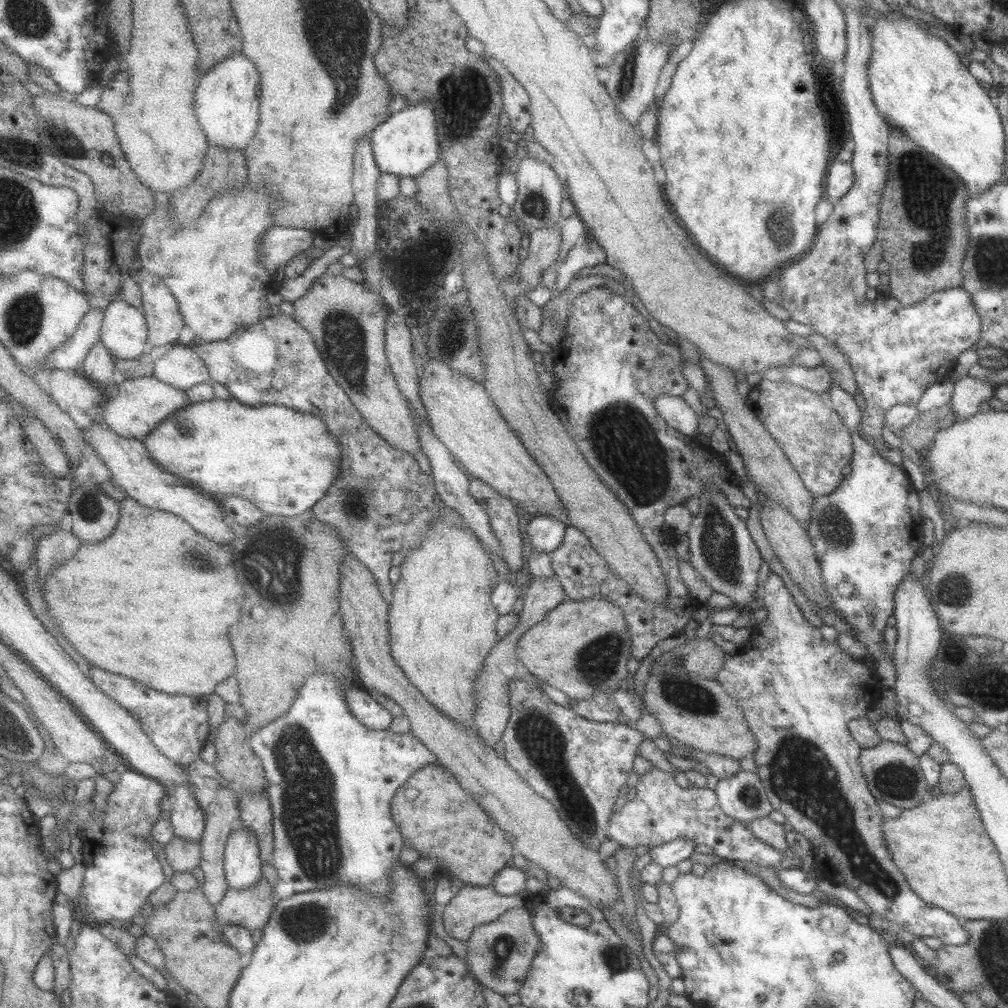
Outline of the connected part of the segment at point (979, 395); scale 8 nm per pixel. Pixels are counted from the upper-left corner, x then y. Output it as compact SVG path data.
M967 375L956 379L953 392L952 411L956 412L956 421L962 422L979 413L982 402L990 401L994 396L995 387L987 380L978 380Z

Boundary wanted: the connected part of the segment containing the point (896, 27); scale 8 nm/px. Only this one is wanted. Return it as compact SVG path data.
M883 16L871 23L872 33L872 56L868 64L868 76L870 90L878 107L880 114L884 115L886 122L890 128L894 127L900 129L906 136L909 136L918 146L926 148L930 154L934 154L944 166L952 168L962 180L964 180L968 190L970 190L970 196L974 197L974 194L980 194L991 186L994 186L998 182L1005 180L1005 162L1006 162L1006 137L1004 125L1002 124L1002 117L1000 116L998 107L988 95L988 89L979 80L976 80L969 72L968 64L965 58L960 53L954 52L954 50L940 37L932 35L926 27L922 27L918 24L918 19L894 19L888 20Z

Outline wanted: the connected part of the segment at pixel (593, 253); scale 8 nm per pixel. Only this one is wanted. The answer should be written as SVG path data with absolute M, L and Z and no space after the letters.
M590 236L564 262L556 265L558 283L554 296L560 298L570 288L578 273L584 268L592 268L606 262L605 249L597 243L593 236Z

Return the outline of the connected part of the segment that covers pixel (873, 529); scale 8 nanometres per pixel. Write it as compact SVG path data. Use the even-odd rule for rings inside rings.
M836 383L831 384L828 393L828 403L842 417L853 438L852 472L843 477L830 494L814 496L809 512L811 520L806 531L821 562L825 589L833 607L840 611L841 618L846 626L850 626L855 639L871 654L877 663L881 684L888 689L896 682L896 671L893 661L884 651L884 630L888 618L893 616L896 587L903 581L904 575L910 573L912 559L924 549L924 517L920 512L918 490L912 486L904 467L886 461L856 431L863 412L854 396ZM845 580L858 592L858 596L852 597L852 600L842 598L836 589Z

